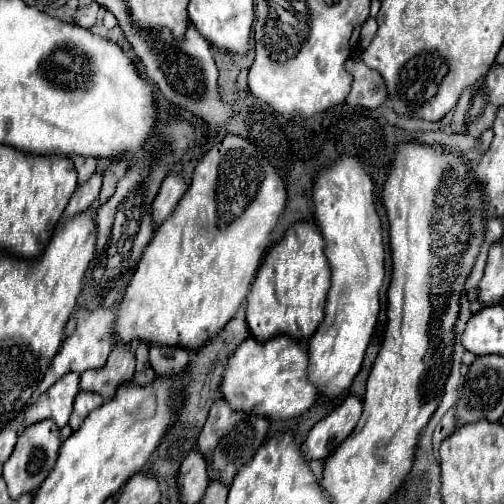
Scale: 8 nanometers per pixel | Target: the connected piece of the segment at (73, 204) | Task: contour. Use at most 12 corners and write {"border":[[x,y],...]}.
{"border":[[95,171],[75,189],[65,217],[87,211],[99,195],[103,173]]}

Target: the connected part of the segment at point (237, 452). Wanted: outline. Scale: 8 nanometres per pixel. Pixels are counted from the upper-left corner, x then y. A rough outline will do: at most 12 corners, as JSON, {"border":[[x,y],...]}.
{"border":[[215,401],[197,439],[209,477],[229,485],[265,441],[265,417]]}

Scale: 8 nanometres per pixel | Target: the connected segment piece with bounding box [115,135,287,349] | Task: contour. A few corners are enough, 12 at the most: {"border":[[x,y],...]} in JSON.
{"border":[[227,135],[147,245],[125,343],[197,349],[235,317],[285,209]]}

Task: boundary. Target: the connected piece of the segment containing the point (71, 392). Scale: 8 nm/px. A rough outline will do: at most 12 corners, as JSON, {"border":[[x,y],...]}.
{"border":[[67,373],[25,413],[25,425],[53,419],[65,427],[79,393]]}

